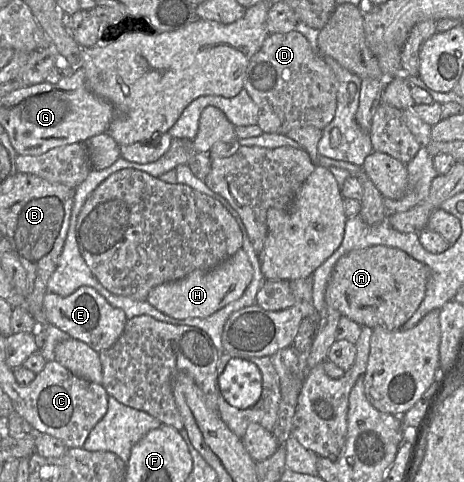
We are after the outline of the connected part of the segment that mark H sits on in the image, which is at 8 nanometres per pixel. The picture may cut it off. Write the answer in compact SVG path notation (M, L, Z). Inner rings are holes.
M240 248L234 255L210 270L195 270L184 278L151 289L147 301L157 310L176 320L206 318L229 303L238 300L253 277L253 267Z

